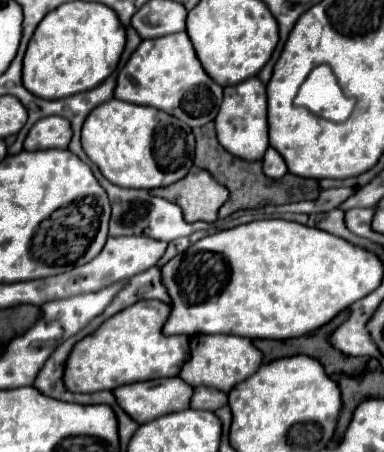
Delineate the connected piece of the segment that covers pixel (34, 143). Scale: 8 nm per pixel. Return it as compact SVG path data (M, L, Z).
M61 116L41 118L25 138L25 150L49 150L67 148L71 142L71 124Z

